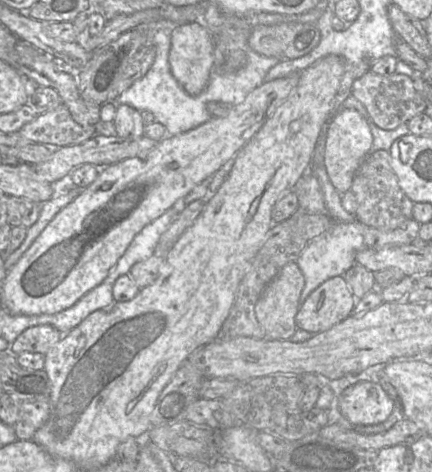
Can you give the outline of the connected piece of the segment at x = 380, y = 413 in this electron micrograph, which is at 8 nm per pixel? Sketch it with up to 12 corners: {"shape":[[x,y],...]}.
{"shape":[[370,374],[347,387],[339,410],[352,425],[384,422],[393,399]]}

